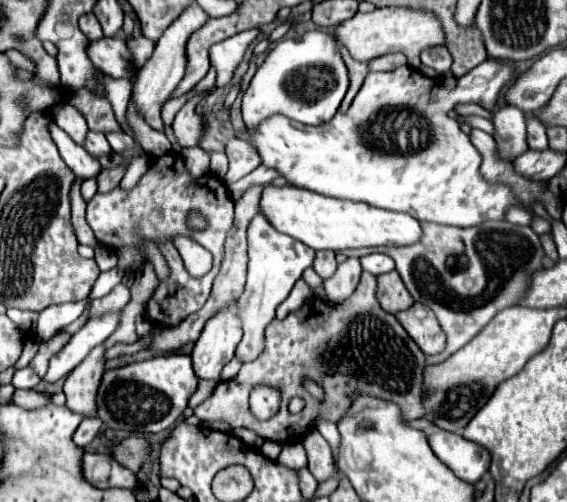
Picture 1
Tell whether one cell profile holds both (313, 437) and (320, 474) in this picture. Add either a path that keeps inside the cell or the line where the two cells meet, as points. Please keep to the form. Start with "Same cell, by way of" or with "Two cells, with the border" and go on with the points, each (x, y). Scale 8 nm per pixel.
Same cell, by way of (319, 456)

